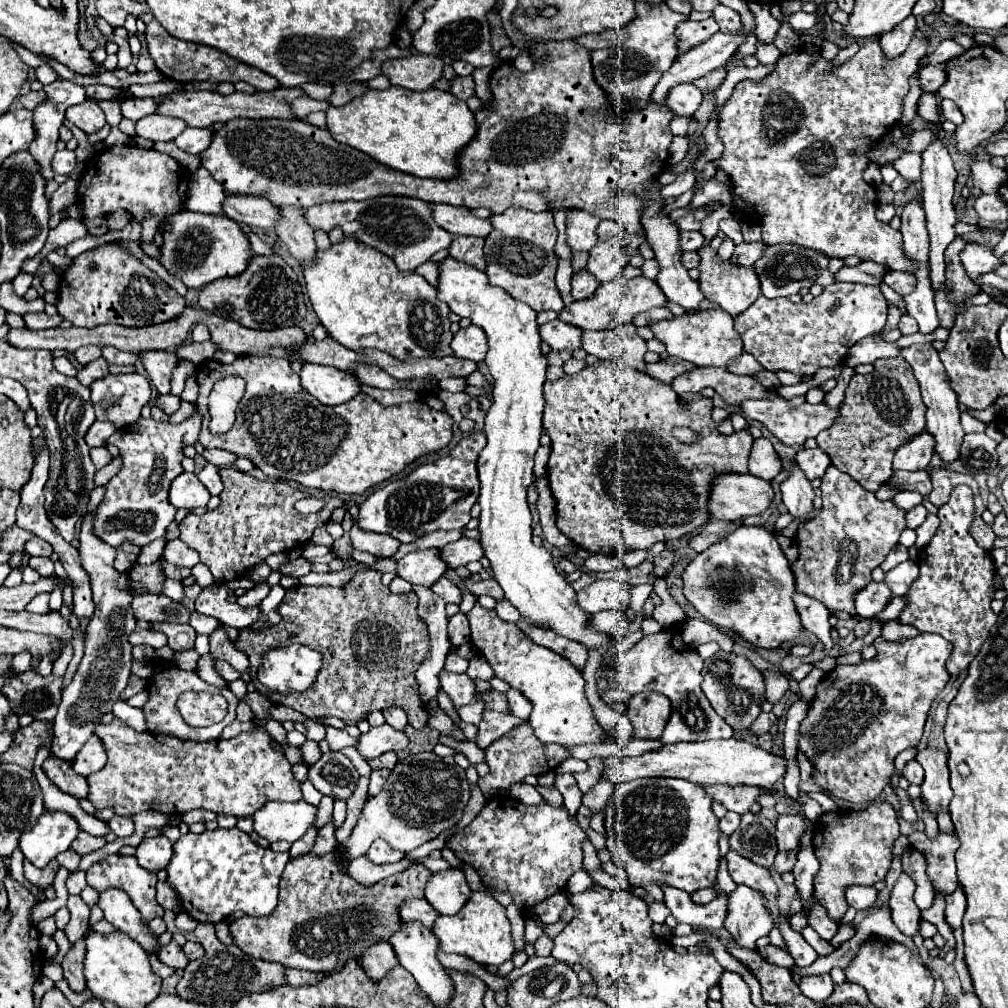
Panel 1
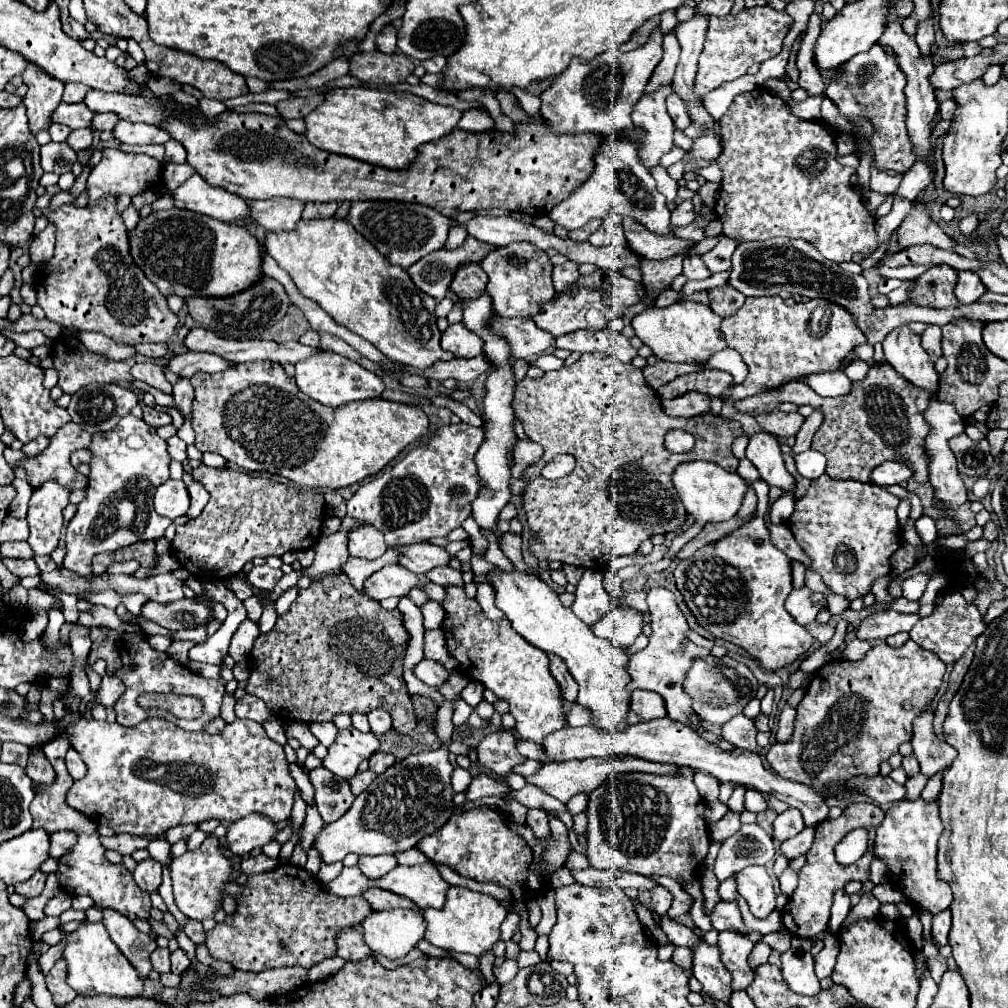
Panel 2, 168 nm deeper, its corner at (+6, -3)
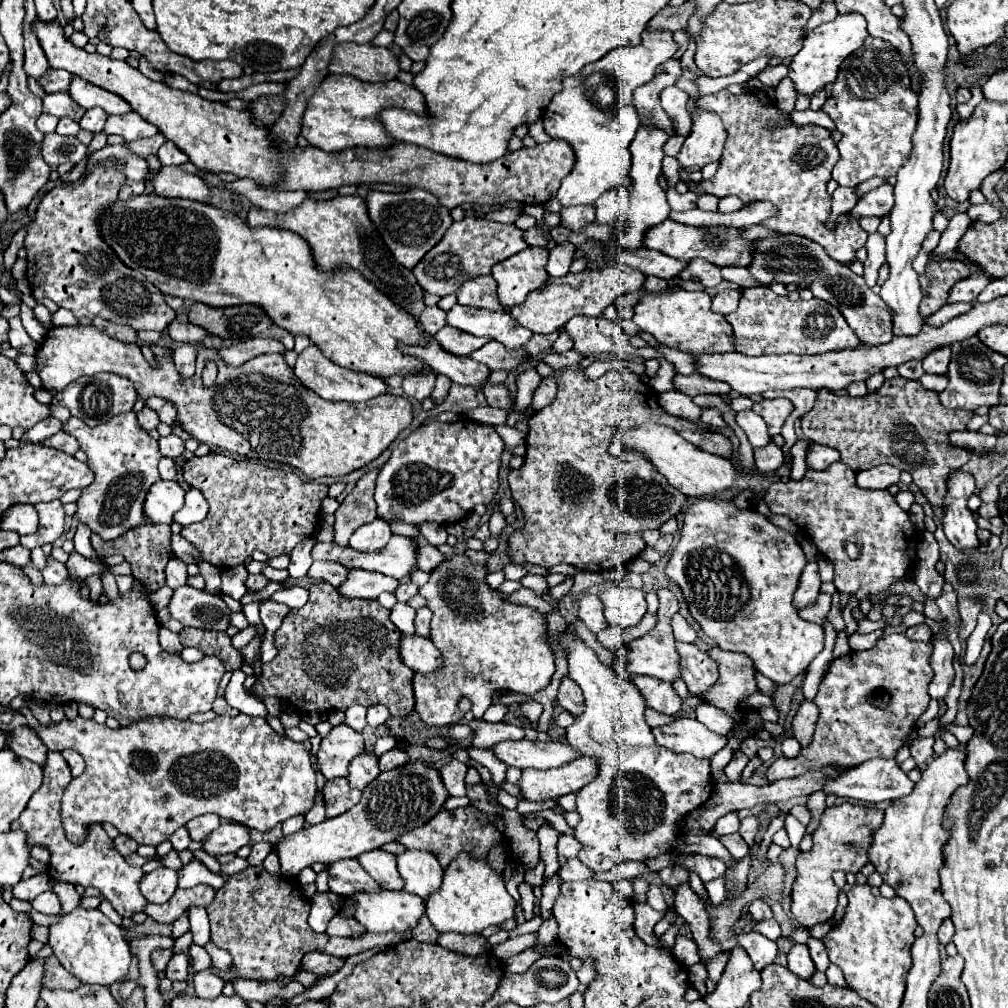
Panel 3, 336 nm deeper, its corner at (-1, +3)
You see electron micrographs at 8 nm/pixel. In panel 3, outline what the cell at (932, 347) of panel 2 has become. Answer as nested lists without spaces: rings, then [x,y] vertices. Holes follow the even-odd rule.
[[[936,348],[936,352],[924,356],[922,366],[928,374],[946,374],[948,362],[950,362],[950,348]]]

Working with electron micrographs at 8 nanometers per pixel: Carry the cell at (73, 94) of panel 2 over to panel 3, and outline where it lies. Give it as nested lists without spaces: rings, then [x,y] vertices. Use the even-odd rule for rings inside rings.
[[[50,70],[48,76],[46,76],[44,80],[40,80],[40,86],[42,86],[46,92],[58,92],[58,90],[68,92],[70,80],[72,80],[72,74],[70,74],[70,72],[64,72],[64,70]]]

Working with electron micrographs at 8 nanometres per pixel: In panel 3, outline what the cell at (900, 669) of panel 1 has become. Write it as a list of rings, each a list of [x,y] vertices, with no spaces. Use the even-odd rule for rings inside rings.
[[[884,634],[874,648],[864,652],[850,652],[846,656],[832,660],[814,698],[816,706],[820,706],[820,716],[816,722],[816,732],[812,736],[812,742],[804,746],[796,758],[786,758],[786,756],[776,758],[770,764],[766,778],[774,782],[780,778],[796,778],[816,768],[826,768],[826,766],[852,768],[872,758],[886,758],[886,760],[894,758],[896,752],[906,744],[906,738],[914,732],[918,716],[924,714],[928,708],[930,702],[928,684],[934,676],[930,668],[930,654],[932,654],[930,642],[912,642],[904,634]]]

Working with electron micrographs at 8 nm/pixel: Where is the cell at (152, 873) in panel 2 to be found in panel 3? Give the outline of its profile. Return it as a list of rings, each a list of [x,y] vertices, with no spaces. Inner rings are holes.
[[[166,866],[156,868],[154,872],[148,872],[140,880],[140,890],[148,902],[164,904],[178,888],[178,876],[176,870],[170,870]]]

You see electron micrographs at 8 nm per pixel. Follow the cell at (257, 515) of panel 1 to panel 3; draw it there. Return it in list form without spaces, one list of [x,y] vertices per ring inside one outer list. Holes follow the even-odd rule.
[[[216,452],[186,460],[182,472],[184,480],[206,496],[210,512],[200,524],[184,526],[180,534],[206,562],[218,568],[244,564],[254,550],[264,552],[268,558],[290,554],[296,544],[316,534],[320,504],[328,496],[326,484],[304,482],[294,472],[274,470],[260,462],[236,460]]]

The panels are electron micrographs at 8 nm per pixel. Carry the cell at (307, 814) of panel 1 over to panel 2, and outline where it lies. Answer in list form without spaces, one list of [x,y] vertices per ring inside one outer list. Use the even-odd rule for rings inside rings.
[[[249,814],[233,824],[229,824],[225,840],[227,850],[235,856],[247,856],[253,848],[261,848],[267,842],[273,840],[277,834],[277,828],[267,818],[261,818],[259,814]]]

